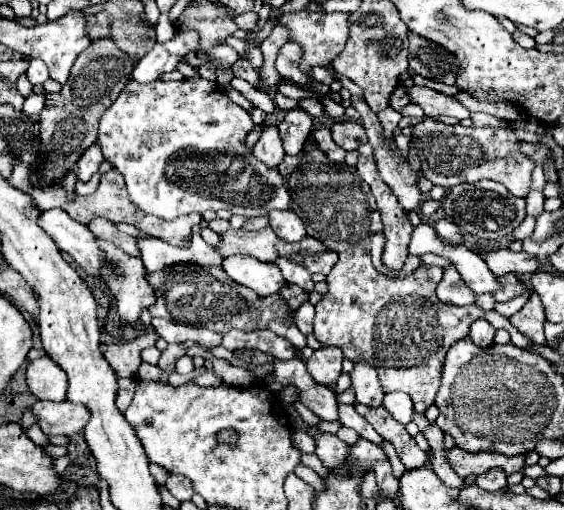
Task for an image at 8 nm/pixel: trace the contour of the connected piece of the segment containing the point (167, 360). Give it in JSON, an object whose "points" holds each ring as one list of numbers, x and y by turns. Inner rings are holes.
{"points":[[169,343,169,347,163,351,161,359,159,359,159,367,165,371,165,373,173,373,175,371,175,363,181,355,185,355,187,347,183,343]]}

